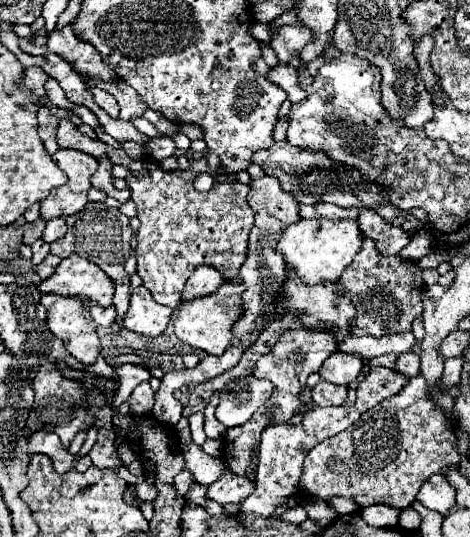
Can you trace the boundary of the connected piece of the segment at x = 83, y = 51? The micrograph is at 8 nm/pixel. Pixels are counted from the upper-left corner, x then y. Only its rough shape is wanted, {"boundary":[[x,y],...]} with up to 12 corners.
{"boundary":[[71,25],[53,31],[45,47],[20,39],[33,56],[57,53],[79,73],[115,81],[97,49],[79,41]]}

